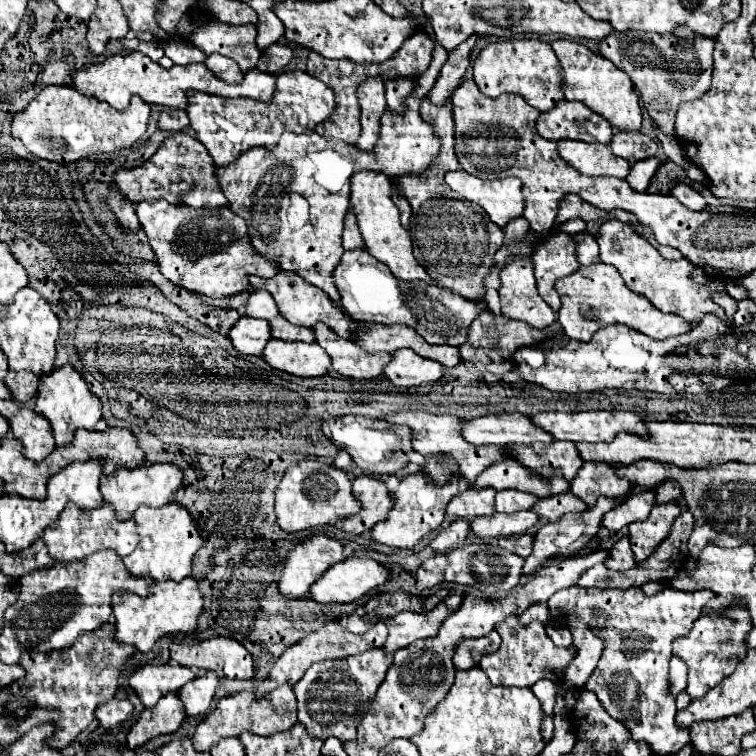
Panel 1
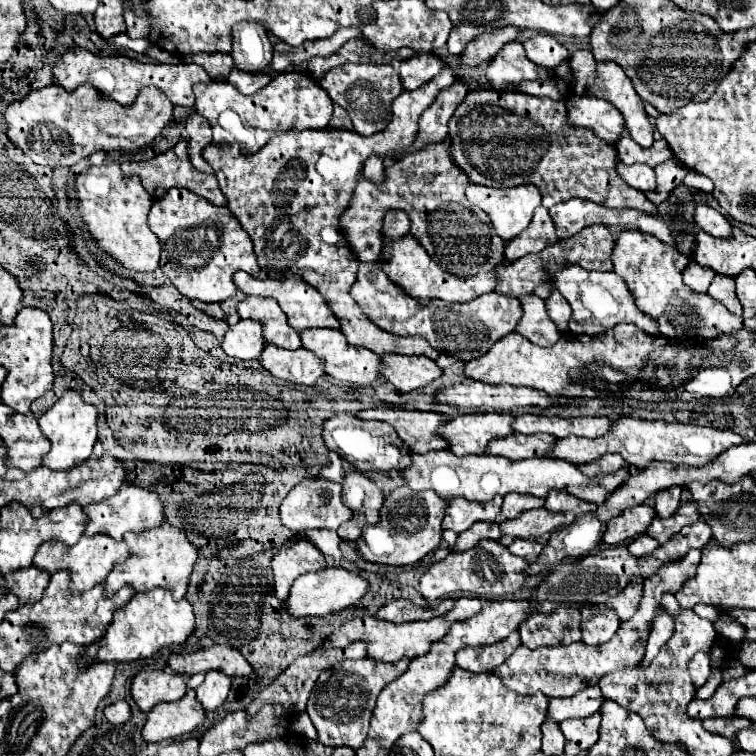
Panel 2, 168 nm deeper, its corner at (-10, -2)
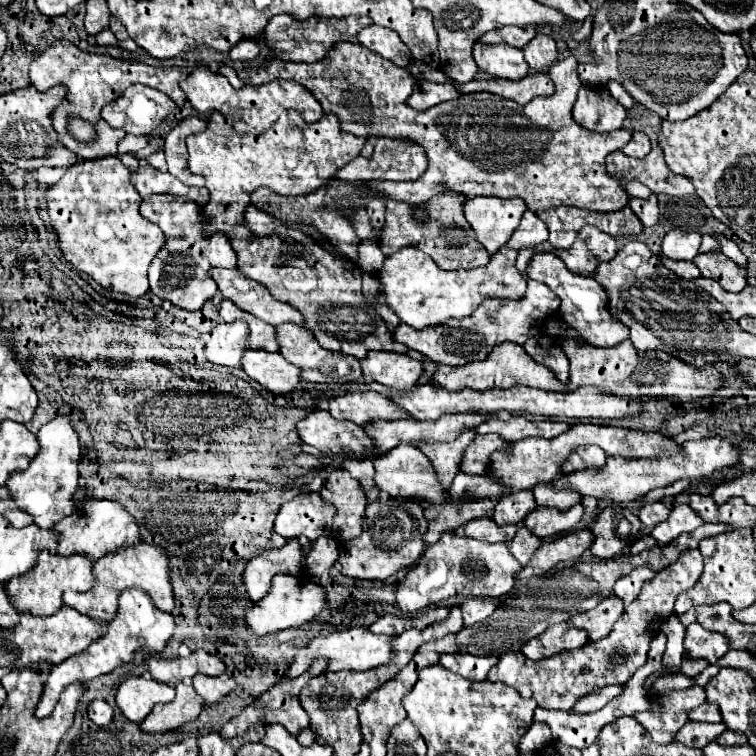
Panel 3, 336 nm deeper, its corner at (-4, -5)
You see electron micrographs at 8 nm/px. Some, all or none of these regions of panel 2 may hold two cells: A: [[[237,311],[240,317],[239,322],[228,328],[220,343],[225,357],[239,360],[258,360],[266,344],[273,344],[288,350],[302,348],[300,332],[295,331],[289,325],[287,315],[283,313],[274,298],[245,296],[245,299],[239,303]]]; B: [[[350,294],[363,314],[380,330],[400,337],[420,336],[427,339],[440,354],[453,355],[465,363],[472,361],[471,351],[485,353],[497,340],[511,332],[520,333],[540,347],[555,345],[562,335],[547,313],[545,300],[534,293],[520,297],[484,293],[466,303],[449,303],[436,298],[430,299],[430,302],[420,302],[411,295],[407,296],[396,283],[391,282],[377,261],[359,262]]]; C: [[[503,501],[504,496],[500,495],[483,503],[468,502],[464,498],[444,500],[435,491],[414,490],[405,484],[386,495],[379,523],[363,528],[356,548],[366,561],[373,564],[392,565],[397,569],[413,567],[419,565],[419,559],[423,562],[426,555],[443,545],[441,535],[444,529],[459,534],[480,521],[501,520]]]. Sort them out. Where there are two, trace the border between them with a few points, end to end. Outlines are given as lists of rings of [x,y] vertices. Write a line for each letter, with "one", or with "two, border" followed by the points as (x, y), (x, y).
A: two, border (240, 319), (251, 318), (259, 322), (262, 325), (263, 338), (267, 343)
B: two, border (518, 297), (522, 314), (515, 326), (516, 331)
C: two, border (448, 500), (442, 519), (443, 530)

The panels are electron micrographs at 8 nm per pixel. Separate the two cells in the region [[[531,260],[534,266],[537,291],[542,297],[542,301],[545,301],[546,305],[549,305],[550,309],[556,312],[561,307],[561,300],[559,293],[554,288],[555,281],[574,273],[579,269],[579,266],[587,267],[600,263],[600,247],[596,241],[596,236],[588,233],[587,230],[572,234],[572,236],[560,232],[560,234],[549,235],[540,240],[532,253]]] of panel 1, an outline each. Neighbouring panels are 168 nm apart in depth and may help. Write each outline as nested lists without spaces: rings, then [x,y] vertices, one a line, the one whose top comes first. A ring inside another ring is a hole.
[[[587,230],[577,234],[572,234],[573,241],[577,244],[575,255],[579,266],[587,267],[601,262],[600,247],[596,241],[596,236],[588,233]]]
[[[560,232],[540,240],[532,253],[537,291],[553,312],[561,307],[559,293],[554,288],[555,281],[579,269],[575,247],[577,244],[572,236]]]

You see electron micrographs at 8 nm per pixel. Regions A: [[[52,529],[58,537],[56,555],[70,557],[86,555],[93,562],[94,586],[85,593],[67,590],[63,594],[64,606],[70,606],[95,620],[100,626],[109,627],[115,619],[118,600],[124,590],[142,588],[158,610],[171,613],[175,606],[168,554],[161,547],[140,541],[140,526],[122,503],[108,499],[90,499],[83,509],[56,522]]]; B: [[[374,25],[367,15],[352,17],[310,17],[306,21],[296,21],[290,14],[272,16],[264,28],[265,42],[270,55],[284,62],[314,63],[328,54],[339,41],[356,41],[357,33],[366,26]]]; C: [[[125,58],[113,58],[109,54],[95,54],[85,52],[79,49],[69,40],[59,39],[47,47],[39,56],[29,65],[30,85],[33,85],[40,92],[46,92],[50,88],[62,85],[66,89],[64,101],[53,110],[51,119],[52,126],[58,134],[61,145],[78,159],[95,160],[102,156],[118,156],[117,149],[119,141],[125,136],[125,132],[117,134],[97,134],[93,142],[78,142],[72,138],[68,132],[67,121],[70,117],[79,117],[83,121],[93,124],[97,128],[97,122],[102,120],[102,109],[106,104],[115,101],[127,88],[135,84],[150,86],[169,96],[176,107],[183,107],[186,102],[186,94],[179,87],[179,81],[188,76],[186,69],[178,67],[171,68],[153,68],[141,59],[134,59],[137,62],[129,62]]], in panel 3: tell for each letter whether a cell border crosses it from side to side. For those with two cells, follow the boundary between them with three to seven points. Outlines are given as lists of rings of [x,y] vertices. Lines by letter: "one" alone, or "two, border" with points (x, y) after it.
A: two, border (140, 541), (128, 547), (120, 547), (115, 552), (100, 557), (93, 563)
B: one
C: one

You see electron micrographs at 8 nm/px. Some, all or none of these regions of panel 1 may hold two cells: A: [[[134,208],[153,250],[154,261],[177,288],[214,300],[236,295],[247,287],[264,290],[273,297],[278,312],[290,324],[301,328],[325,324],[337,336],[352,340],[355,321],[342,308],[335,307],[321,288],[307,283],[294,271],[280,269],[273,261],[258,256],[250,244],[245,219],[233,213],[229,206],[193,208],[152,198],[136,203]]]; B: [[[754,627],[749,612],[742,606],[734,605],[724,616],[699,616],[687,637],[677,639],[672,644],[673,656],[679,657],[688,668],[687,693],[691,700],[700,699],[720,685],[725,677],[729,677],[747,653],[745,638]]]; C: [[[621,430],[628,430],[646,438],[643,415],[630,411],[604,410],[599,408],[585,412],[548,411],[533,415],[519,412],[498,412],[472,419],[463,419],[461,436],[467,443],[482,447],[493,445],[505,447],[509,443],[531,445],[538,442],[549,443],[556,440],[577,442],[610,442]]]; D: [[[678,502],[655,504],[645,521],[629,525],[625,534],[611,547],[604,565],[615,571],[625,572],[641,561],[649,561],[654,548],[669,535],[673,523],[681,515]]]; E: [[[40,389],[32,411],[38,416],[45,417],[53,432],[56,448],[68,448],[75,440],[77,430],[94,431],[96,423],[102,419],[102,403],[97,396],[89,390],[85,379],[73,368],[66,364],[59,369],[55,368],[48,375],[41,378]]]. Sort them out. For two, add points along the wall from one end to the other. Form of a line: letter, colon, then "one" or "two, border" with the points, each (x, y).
A: two, border (279, 268), (268, 278), (250, 275), (247, 278), (250, 286)
B: one
C: two, border (530, 416), (529, 418), (538, 427), (542, 428), (555, 440)
D: two, border (627, 533), (630, 548), (637, 564)
E: one

